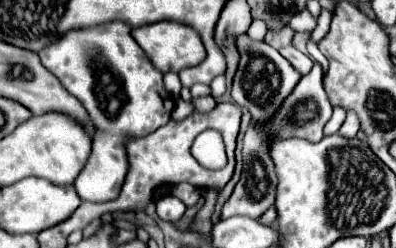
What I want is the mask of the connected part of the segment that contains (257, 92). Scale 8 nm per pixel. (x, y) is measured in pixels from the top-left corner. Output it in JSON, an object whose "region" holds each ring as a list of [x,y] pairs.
{"region":[[[242,35],[236,39],[236,45],[238,45],[242,59],[240,59],[240,65],[238,65],[238,71],[234,77],[232,99],[240,107],[246,107],[250,111],[254,123],[264,123],[272,115],[274,109],[278,111],[282,99],[286,95],[290,95],[290,91],[296,87],[300,75],[276,49],[272,49],[266,43],[258,43],[258,41],[252,41],[246,35]]]}

